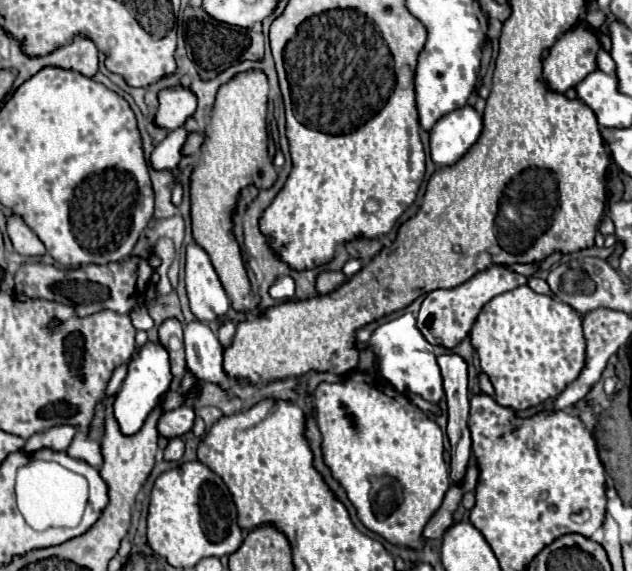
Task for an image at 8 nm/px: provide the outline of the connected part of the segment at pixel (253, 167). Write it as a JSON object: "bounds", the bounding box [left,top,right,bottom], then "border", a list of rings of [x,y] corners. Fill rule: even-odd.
{"bounds":[189,69,277,311],"border":[[[261,69],[237,73],[231,81],[219,87],[211,117],[203,131],[203,145],[189,179],[193,237],[205,251],[209,251],[221,285],[237,311],[251,311],[257,303],[251,293],[241,249],[231,231],[231,211],[243,187],[255,185],[267,189],[277,179],[275,165],[267,151],[267,93],[269,83]]]}

